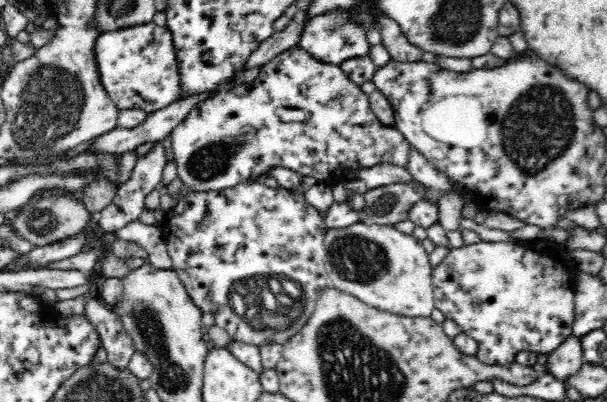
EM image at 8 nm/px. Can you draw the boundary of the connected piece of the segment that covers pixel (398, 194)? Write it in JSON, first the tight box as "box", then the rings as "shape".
{"box":[359,183,423,226],"shape":[[[391,183],[375,187],[362,194],[364,206],[359,210],[359,222],[370,225],[394,226],[409,219],[408,210],[412,204],[423,200],[420,190],[414,184]]]}

